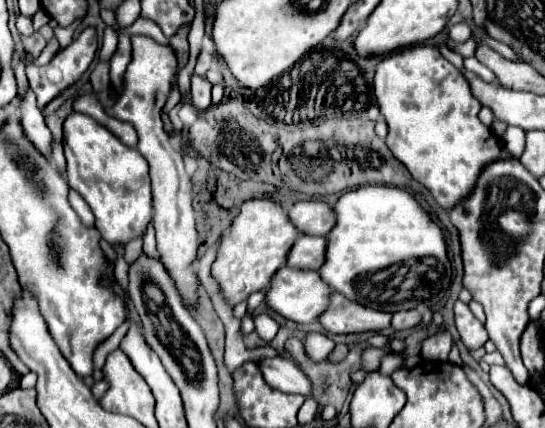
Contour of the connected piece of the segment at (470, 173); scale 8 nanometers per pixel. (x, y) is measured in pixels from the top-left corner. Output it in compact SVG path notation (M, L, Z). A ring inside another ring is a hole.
M413 45L403 51L403 55L385 55L379 63L373 79L375 97L379 111L387 121L387 147L393 151L397 161L401 161L411 177L429 189L431 197L443 211L451 211L457 203L463 203L477 187L477 179L487 163L511 159L511 153L505 149L501 139L479 121L481 103L473 97L467 79L441 55L437 47L431 45Z

